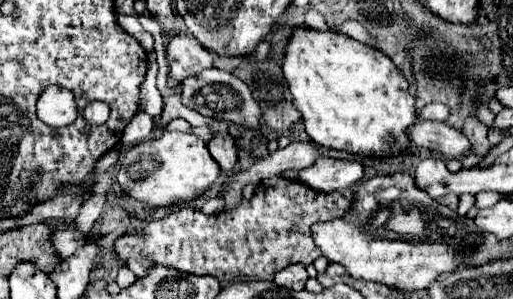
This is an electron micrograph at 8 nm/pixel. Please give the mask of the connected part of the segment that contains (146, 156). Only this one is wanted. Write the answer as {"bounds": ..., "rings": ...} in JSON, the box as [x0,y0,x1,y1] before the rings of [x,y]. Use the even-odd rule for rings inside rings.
{"bounds":[117,131,219,207],"rings":[[[165,131],[161,139],[149,139],[133,145],[125,157],[119,159],[121,169],[117,181],[121,189],[139,199],[149,201],[157,207],[169,207],[179,199],[193,199],[203,189],[209,189],[219,179],[219,167],[213,163],[207,145],[193,133]]]}

